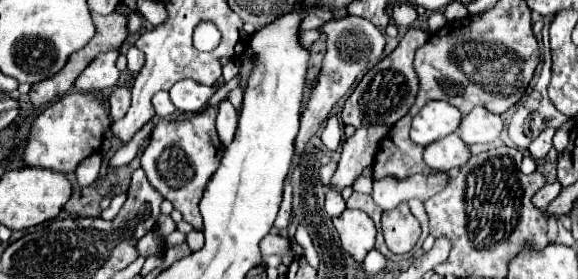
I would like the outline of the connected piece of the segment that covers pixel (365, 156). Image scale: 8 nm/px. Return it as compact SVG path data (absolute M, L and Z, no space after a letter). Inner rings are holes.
M359 127L351 137L345 139L339 167L331 179L331 187L341 191L351 185L363 167L371 165L381 141L389 135L391 127Z

